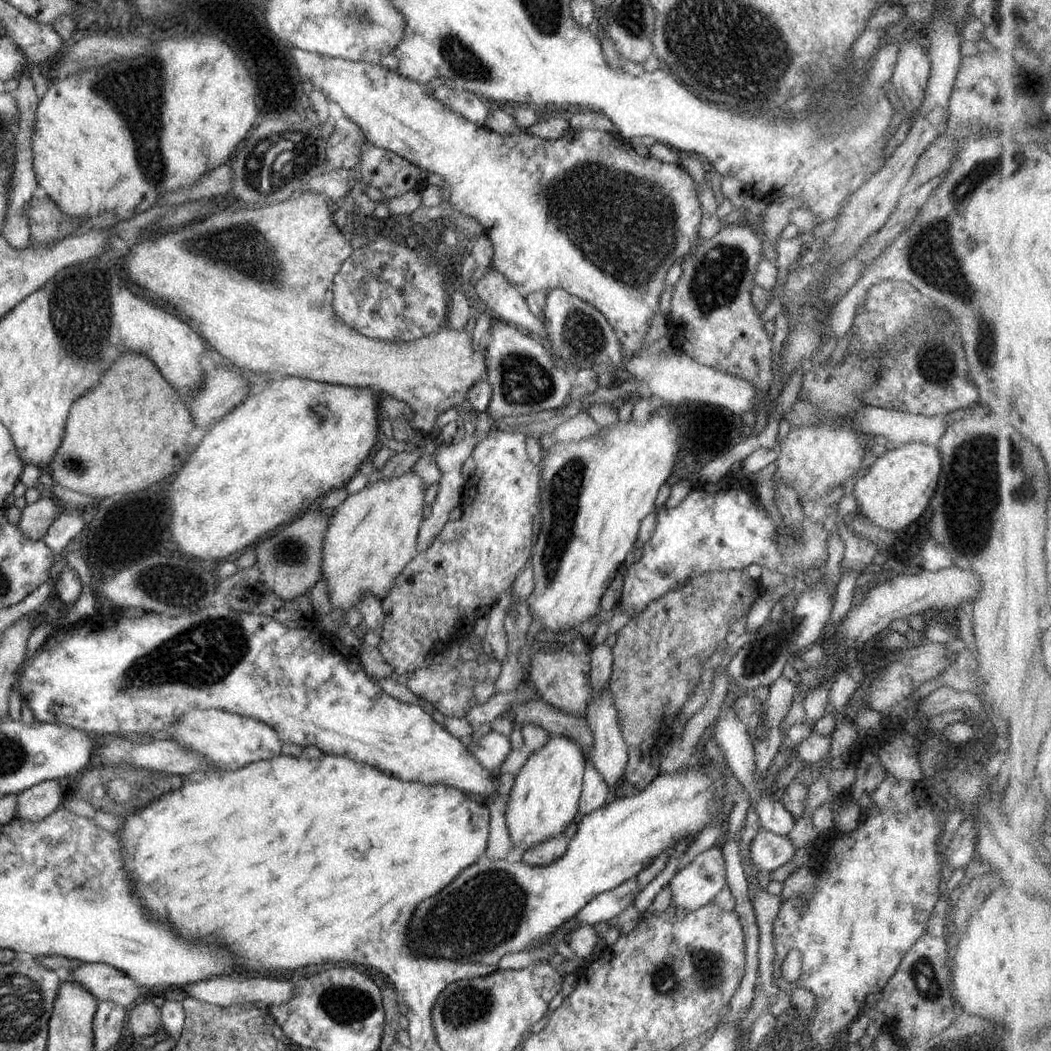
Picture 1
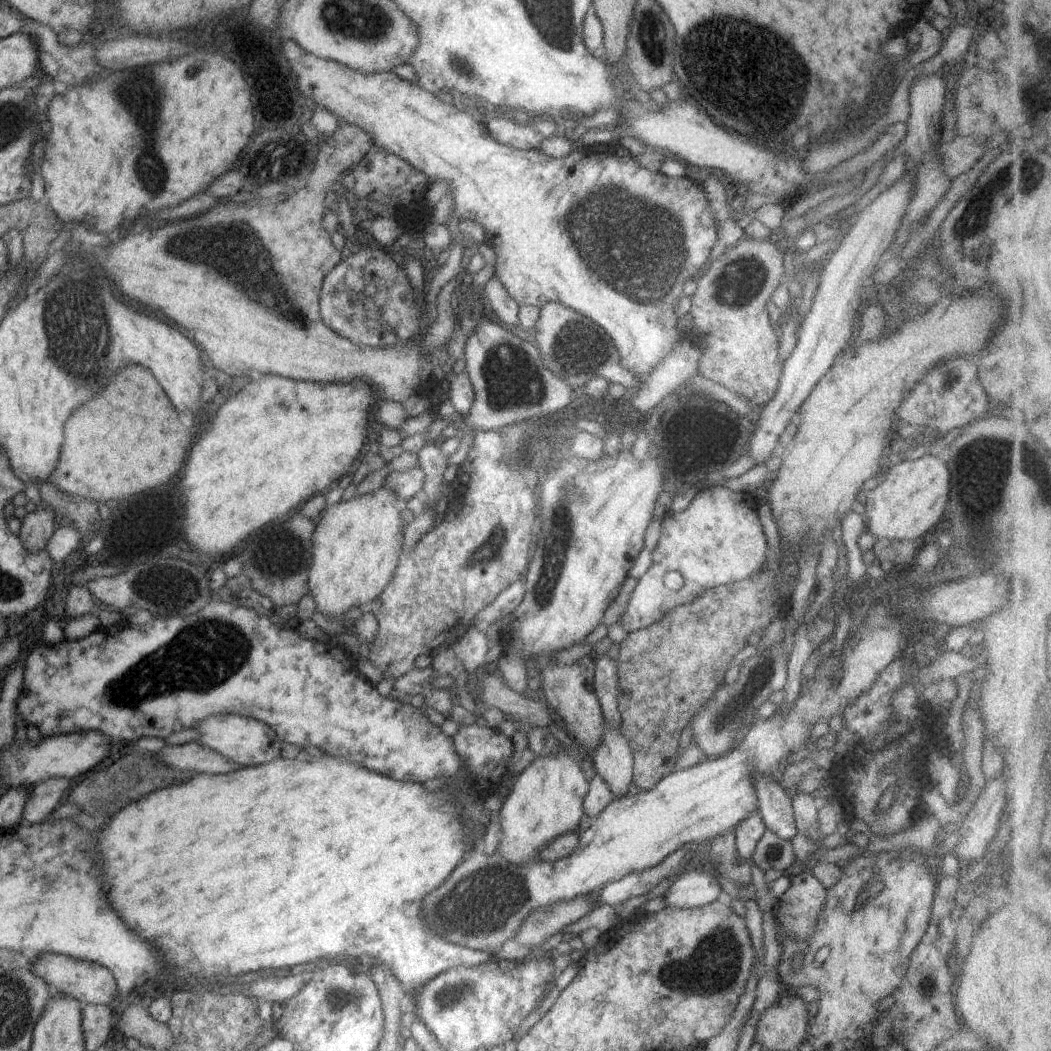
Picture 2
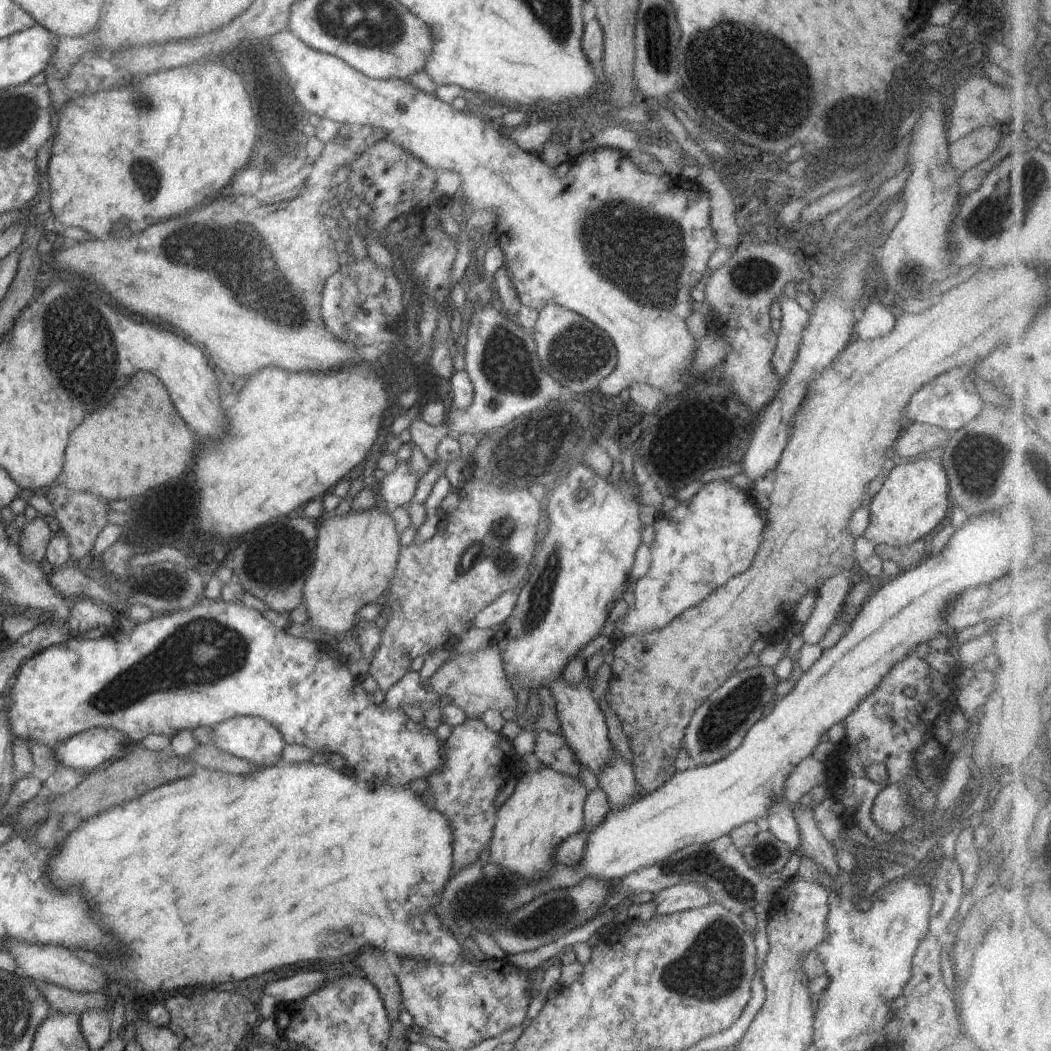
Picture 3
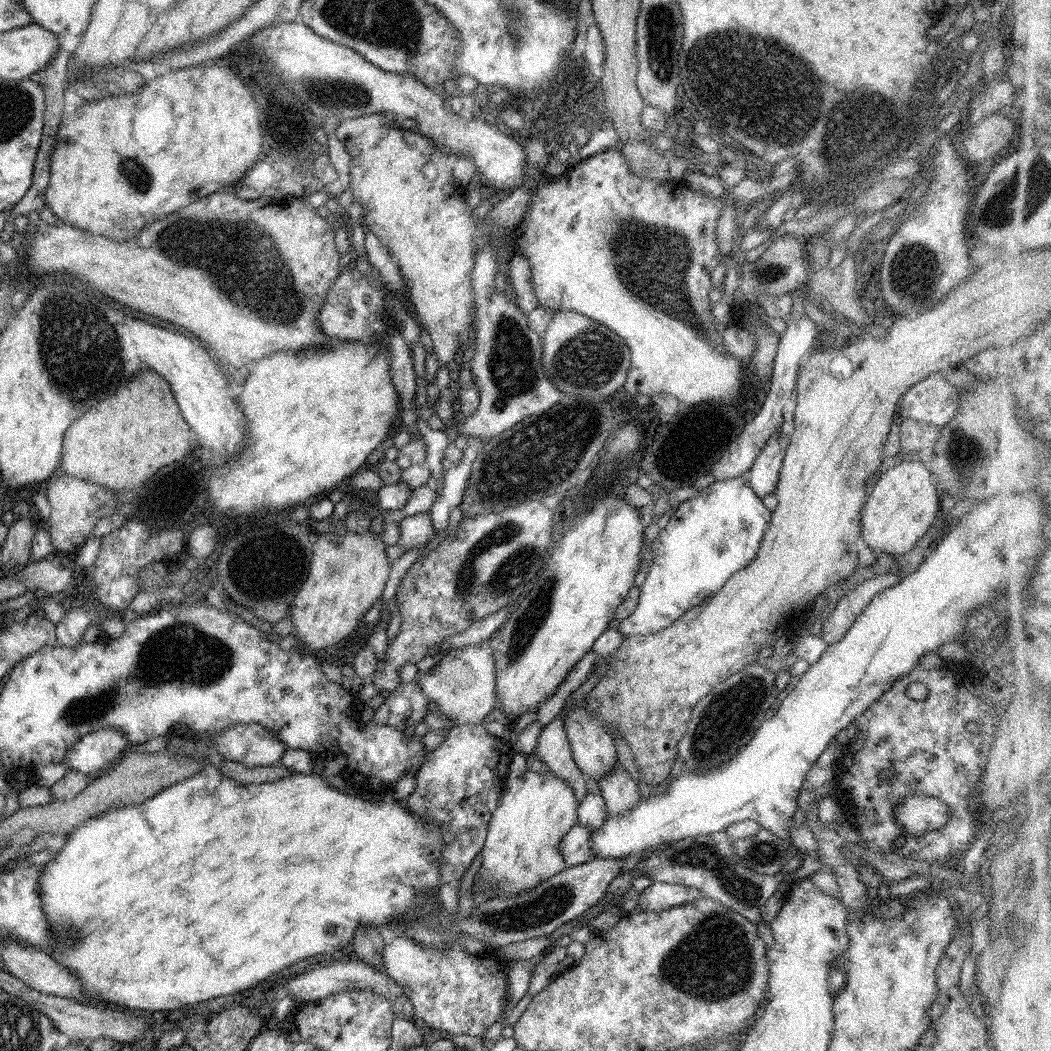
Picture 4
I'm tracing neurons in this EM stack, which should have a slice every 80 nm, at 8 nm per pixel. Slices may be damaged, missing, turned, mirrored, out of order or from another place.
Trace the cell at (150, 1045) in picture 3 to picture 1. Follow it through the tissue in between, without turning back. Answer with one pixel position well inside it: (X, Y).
(144, 1020)

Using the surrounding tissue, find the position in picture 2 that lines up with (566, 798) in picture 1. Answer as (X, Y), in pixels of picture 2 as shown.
(571, 793)

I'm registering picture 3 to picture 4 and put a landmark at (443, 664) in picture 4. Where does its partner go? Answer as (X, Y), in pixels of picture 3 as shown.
(445, 658)

